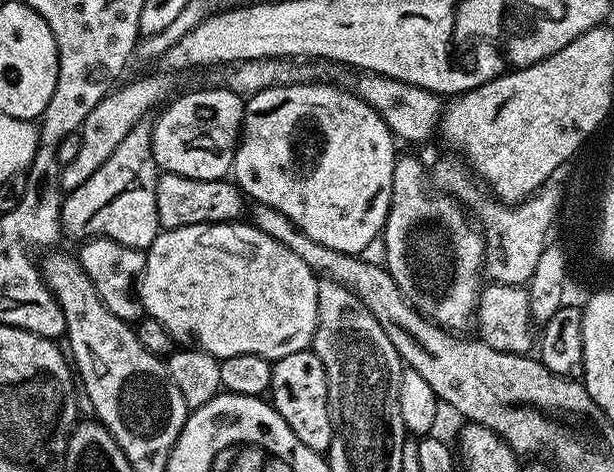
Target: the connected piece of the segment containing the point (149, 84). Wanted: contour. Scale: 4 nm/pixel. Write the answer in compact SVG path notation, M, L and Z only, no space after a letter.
M169 73L160 74L146 74L144 77L135 77L137 79L131 83L122 82L120 86L105 95L103 101L99 101L99 105L95 105L95 109L91 109L91 113L87 113L79 132L81 137L79 157L75 157L75 161L64 164L61 169L62 192L68 193L79 189L79 185L83 185L83 181L87 181L87 177L91 177L91 173L95 173L95 169L99 169L99 165L103 165L103 161L107 161L107 157L111 157L111 153L115 153L115 149L119 149L123 137L127 137L127 133L131 133L131 129L136 123L142 122L146 118L145 114L156 103L164 104L174 94L174 76Z

